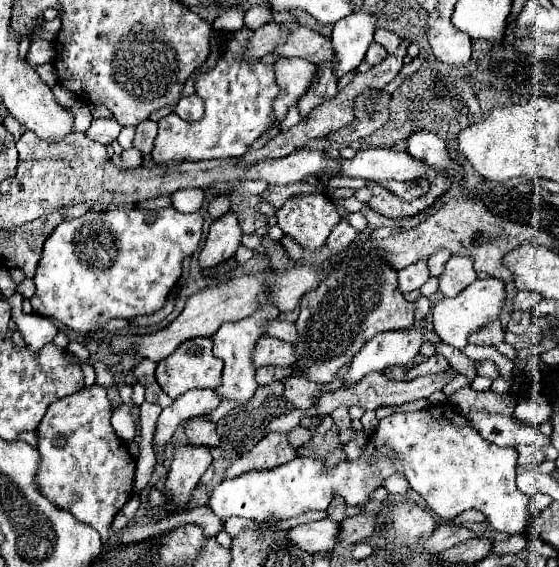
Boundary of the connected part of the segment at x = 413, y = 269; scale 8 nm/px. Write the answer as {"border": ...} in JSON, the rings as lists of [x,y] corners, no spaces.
{"border":[[[419,260],[403,270],[397,272],[399,274],[399,290],[401,292],[409,292],[409,290],[417,290],[421,288],[427,278],[429,278],[429,270],[427,270],[427,260]]]}

